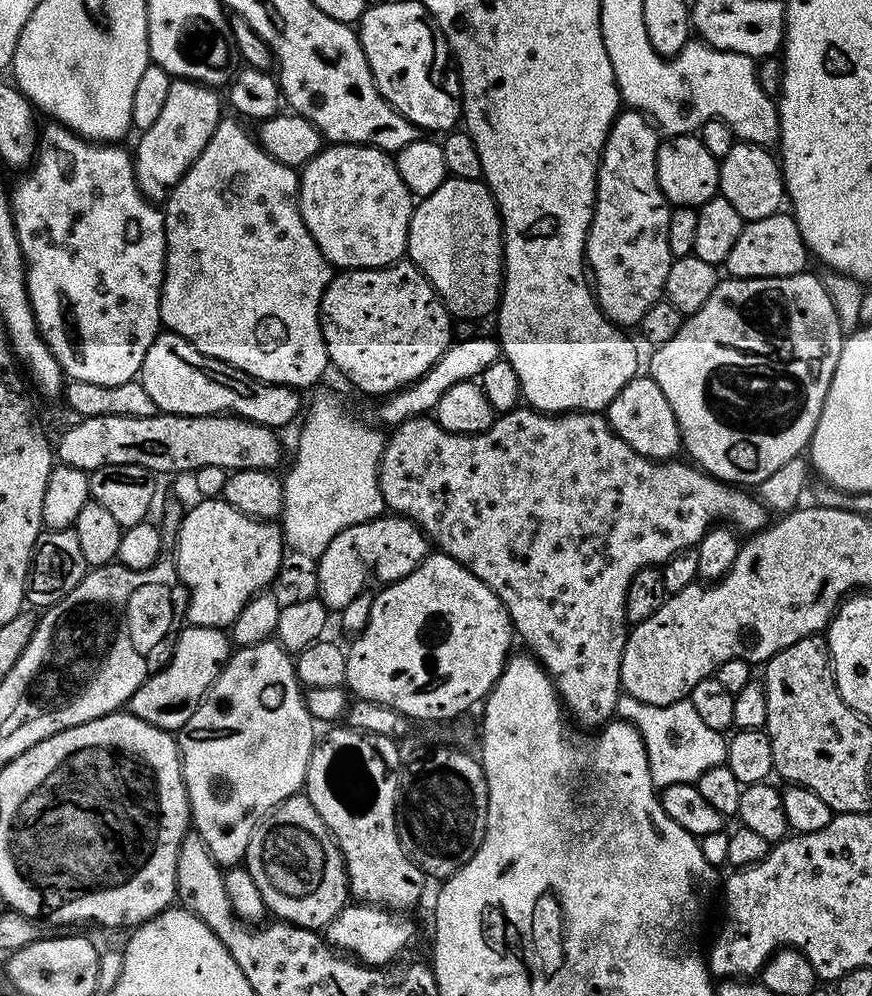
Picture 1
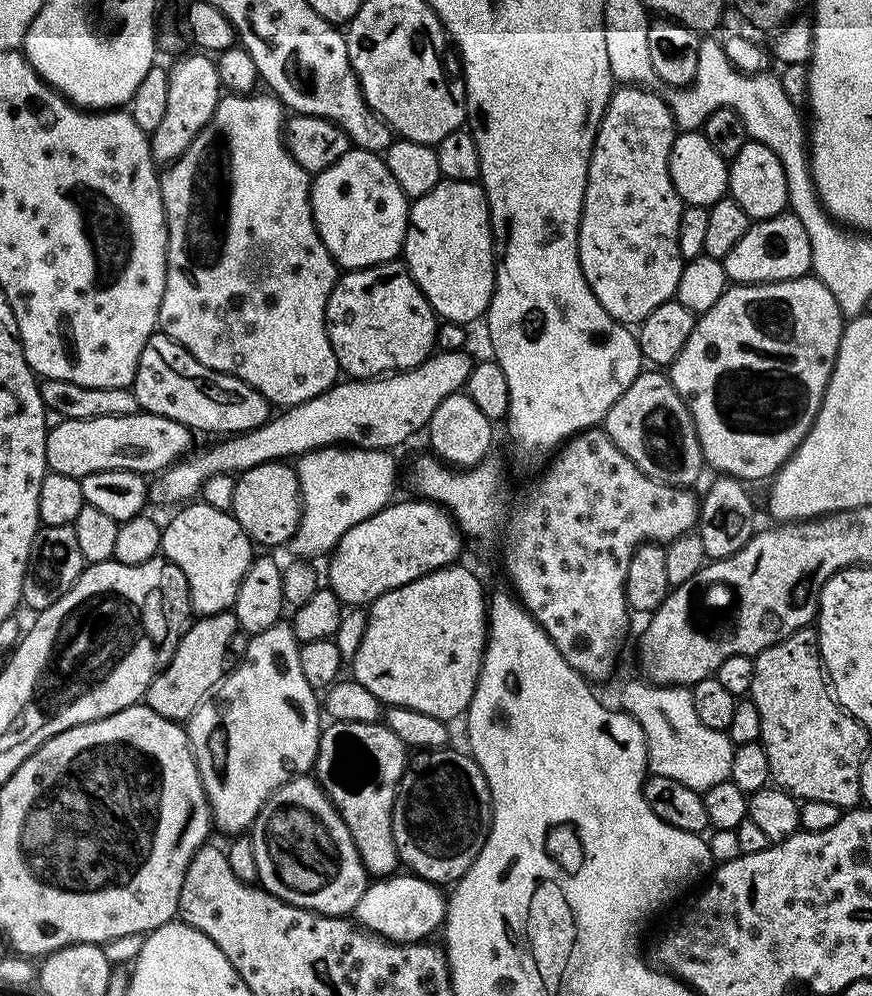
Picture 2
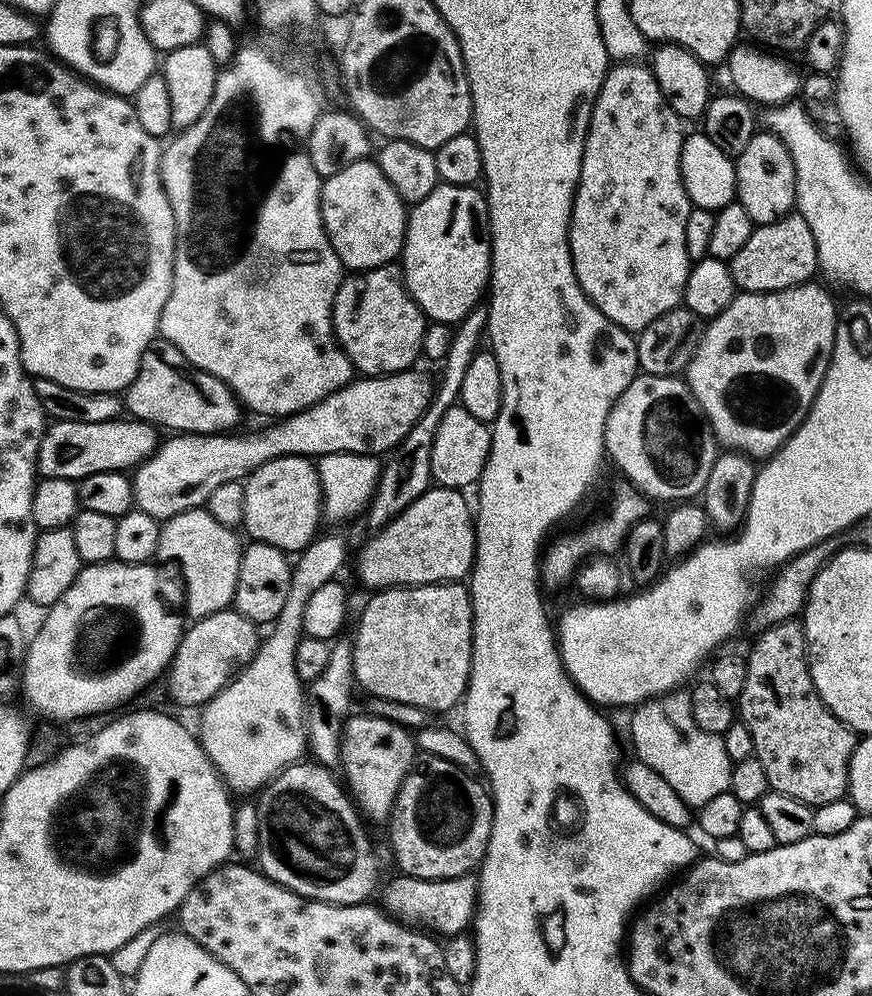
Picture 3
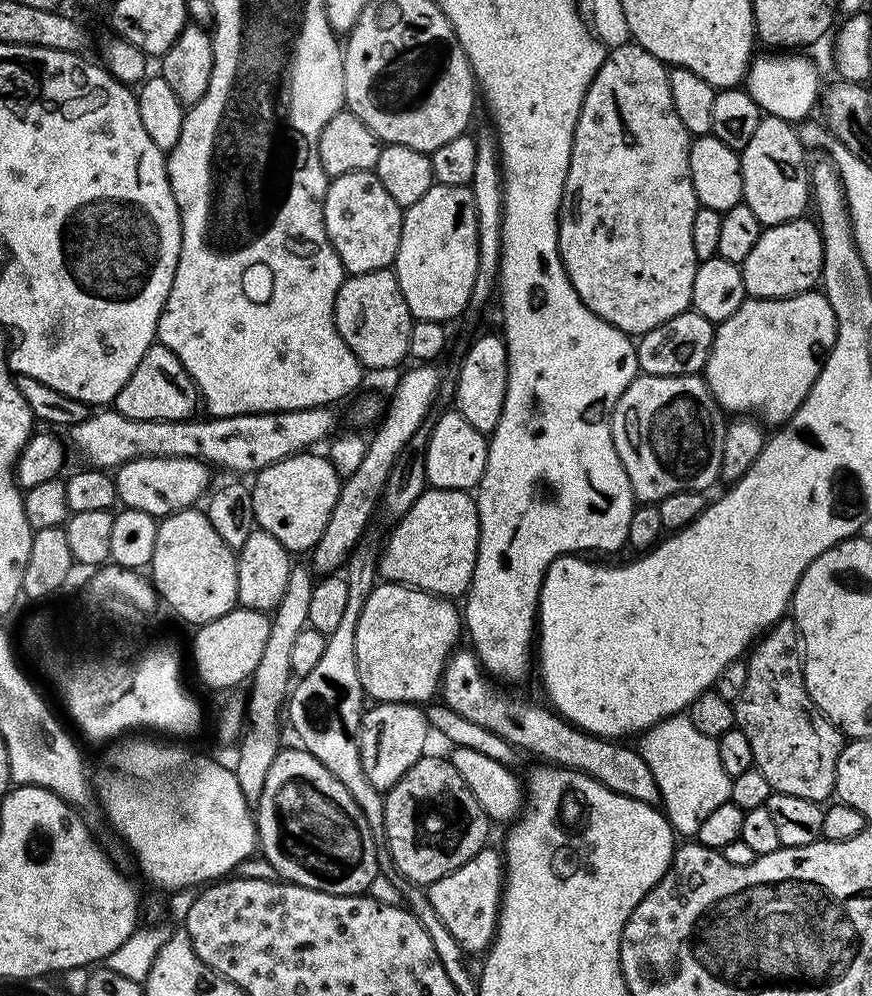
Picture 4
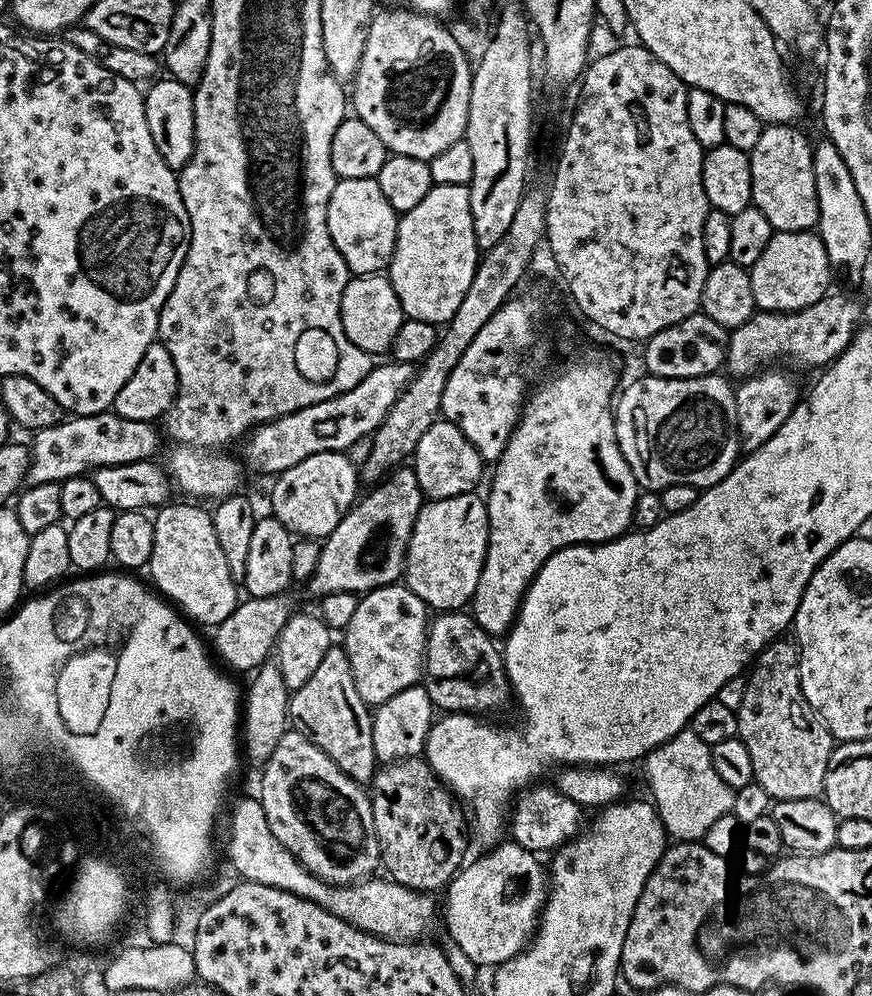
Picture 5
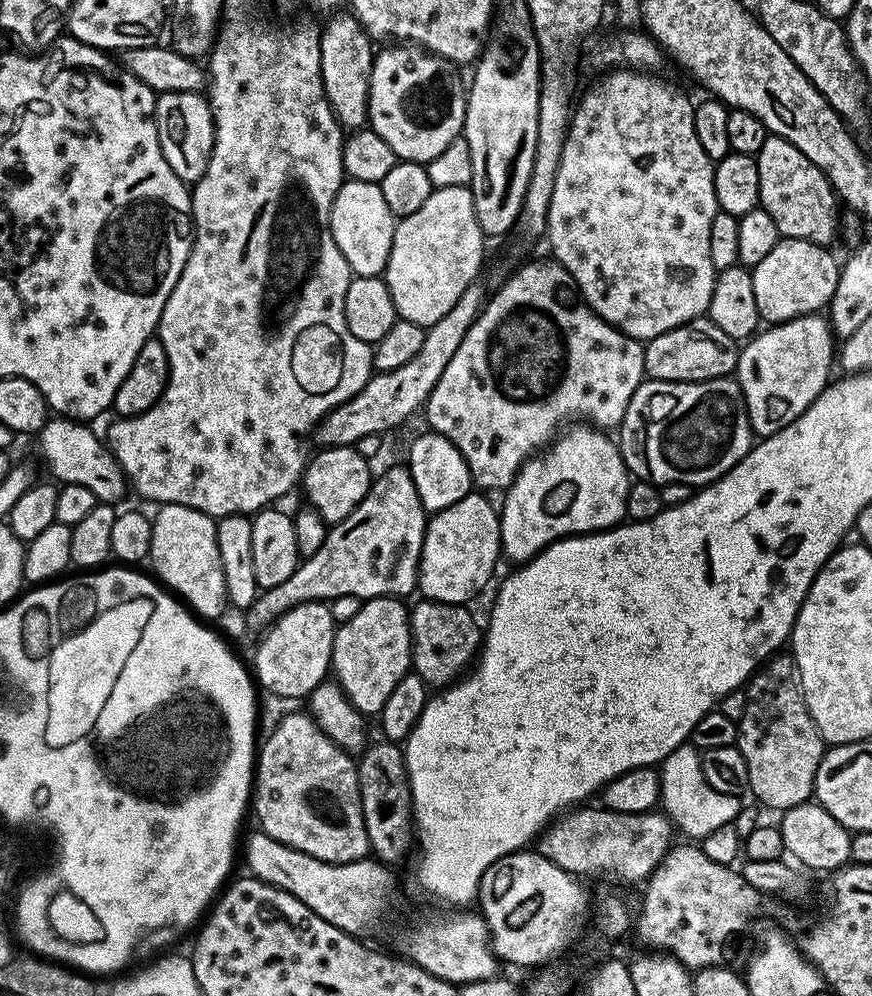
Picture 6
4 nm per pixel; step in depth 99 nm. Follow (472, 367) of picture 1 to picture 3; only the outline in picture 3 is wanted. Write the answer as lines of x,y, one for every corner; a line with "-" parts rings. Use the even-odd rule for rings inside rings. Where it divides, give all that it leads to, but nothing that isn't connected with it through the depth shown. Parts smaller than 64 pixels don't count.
417,370
407,372
395,372
389,376
370,376
367,378
353,379
346,386
342,386
334,394
322,398
314,406
304,408
293,416
285,416
277,419
269,428
256,432
252,436
244,438
232,436
236,434
172,434
169,440
159,445
152,457
144,460
131,473
132,498
135,507
139,511
150,514
161,522
169,520
191,508
204,508
207,505
210,494
231,480
243,481
258,466
270,462
274,458
283,456
306,456
319,458
326,454
342,454
353,452
363,456
379,457
380,452
391,453
410,434
414,422
426,410
426,406
432,400
433,381
427,380

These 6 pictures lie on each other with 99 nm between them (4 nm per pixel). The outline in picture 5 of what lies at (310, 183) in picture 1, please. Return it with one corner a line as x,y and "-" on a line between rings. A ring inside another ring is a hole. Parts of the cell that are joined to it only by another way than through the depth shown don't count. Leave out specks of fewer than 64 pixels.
370,178
337,179
330,194
330,206
326,210
326,222
330,238
342,254
352,276
375,276
383,273
392,263
396,249
396,225
398,213
382,194
382,186

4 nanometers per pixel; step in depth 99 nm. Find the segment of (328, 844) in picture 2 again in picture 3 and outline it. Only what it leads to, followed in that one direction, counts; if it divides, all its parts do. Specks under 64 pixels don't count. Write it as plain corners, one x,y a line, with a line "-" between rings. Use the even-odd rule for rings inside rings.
297,762
268,781
259,793
260,854
259,871
275,884
289,888
308,900
321,900
331,904
362,904
376,888
376,856
368,841
365,821
351,795
342,787
341,781
331,776
332,772
317,762

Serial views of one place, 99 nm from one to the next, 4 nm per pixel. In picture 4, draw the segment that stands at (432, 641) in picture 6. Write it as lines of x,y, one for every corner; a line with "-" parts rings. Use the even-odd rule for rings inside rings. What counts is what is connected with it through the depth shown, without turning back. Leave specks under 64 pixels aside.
460,646
448,657
444,672
440,676
439,699
454,714
462,714
462,718
470,718
470,722
478,722
478,726
486,726
494,734
506,738
514,747
525,753
533,752
541,756
541,761
557,768
575,768
577,772
585,772
594,777
602,786
622,794
626,798
634,798
638,802
646,802
653,806
660,804
658,782
654,782
654,774
650,774
650,766
640,757
635,747
627,748
627,743
605,740
581,732
567,720
561,719
555,711
547,707
539,708
520,696
511,696
503,692
501,685
489,677
480,664
471,647

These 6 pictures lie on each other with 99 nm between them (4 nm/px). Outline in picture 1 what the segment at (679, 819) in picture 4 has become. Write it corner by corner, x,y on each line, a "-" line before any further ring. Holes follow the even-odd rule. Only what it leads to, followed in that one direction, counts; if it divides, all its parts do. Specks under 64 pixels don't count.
623,694
616,703
616,716
633,724
646,746
646,758
650,766
650,778
657,789
674,786
678,782
695,784
706,770
725,763
728,758
728,740
725,733
710,730
694,706
679,700
670,706
650,706

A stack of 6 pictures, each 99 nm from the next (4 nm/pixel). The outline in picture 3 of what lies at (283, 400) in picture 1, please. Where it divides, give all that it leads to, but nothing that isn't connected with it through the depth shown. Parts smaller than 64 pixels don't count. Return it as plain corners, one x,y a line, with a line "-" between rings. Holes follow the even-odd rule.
153,340
142,354
138,374
122,396
129,417
145,424
172,428
176,434
224,434
240,420
242,405
221,380
196,368
171,342

